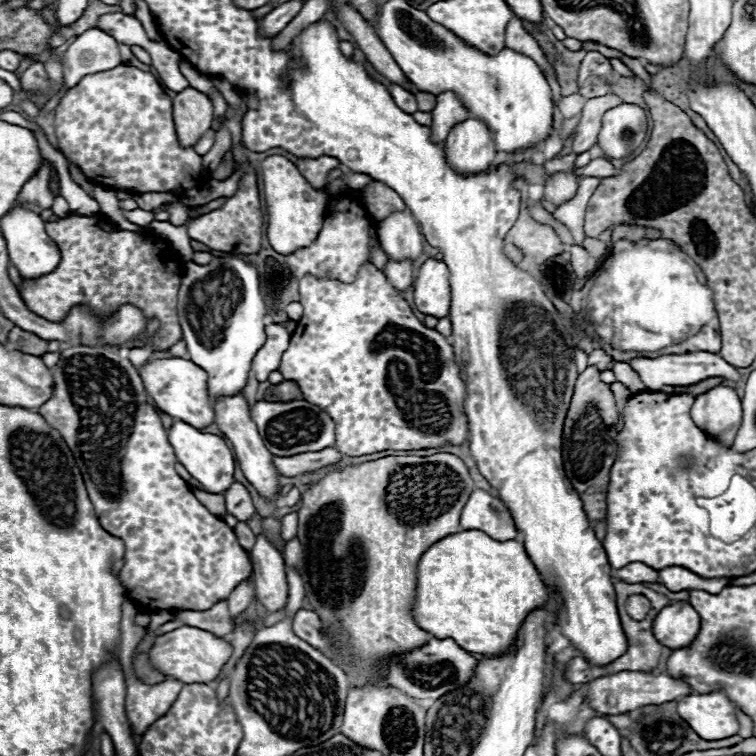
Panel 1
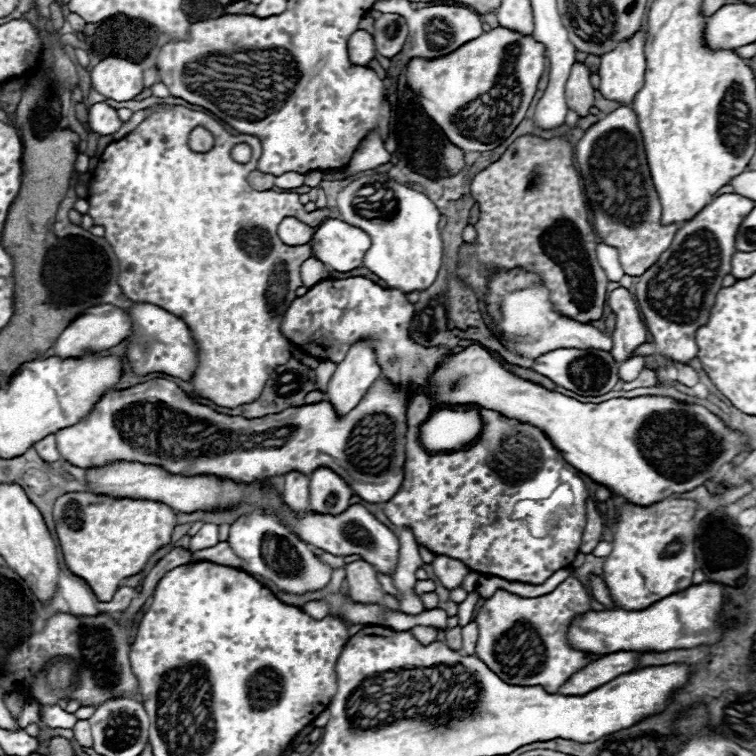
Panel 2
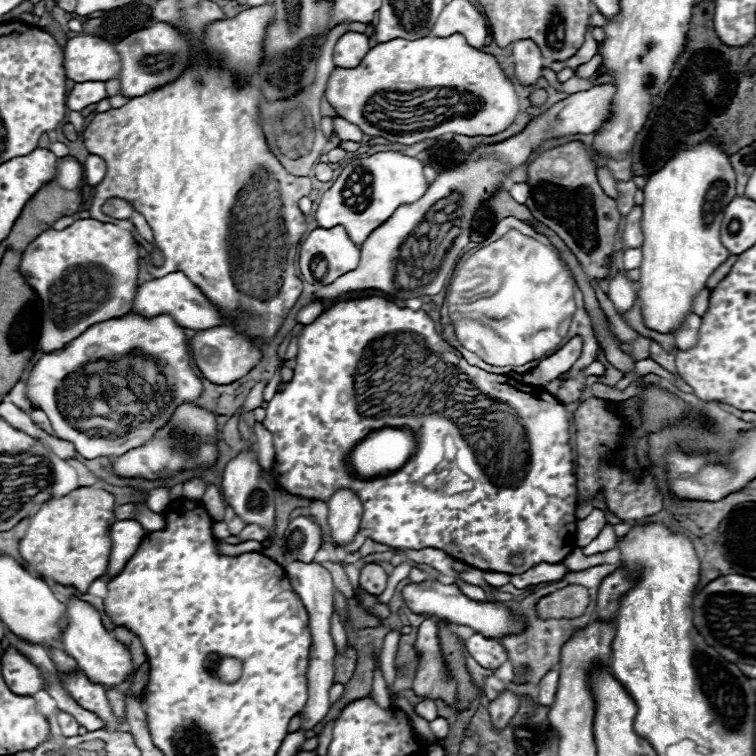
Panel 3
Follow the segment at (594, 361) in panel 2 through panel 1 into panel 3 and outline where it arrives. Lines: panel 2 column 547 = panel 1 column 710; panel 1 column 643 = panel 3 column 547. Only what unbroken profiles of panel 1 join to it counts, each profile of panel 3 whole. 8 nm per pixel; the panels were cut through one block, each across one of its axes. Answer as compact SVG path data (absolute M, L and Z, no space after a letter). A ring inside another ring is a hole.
M574 336L574 338L568 340L556 354L548 356L546 360L542 360L542 362L538 364L538 368L540 368L540 372L542 372L542 384L546 384L548 380L556 378L558 374L570 370L570 368L574 366L574 362L580 358L582 346L584 346L582 336Z

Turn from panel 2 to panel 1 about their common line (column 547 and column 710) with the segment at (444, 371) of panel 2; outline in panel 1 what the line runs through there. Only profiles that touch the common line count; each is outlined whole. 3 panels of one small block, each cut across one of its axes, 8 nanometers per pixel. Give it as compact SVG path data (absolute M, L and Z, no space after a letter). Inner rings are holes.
M714 386L696 396L692 406L692 420L722 444L732 444L742 422L742 406L734 388Z

